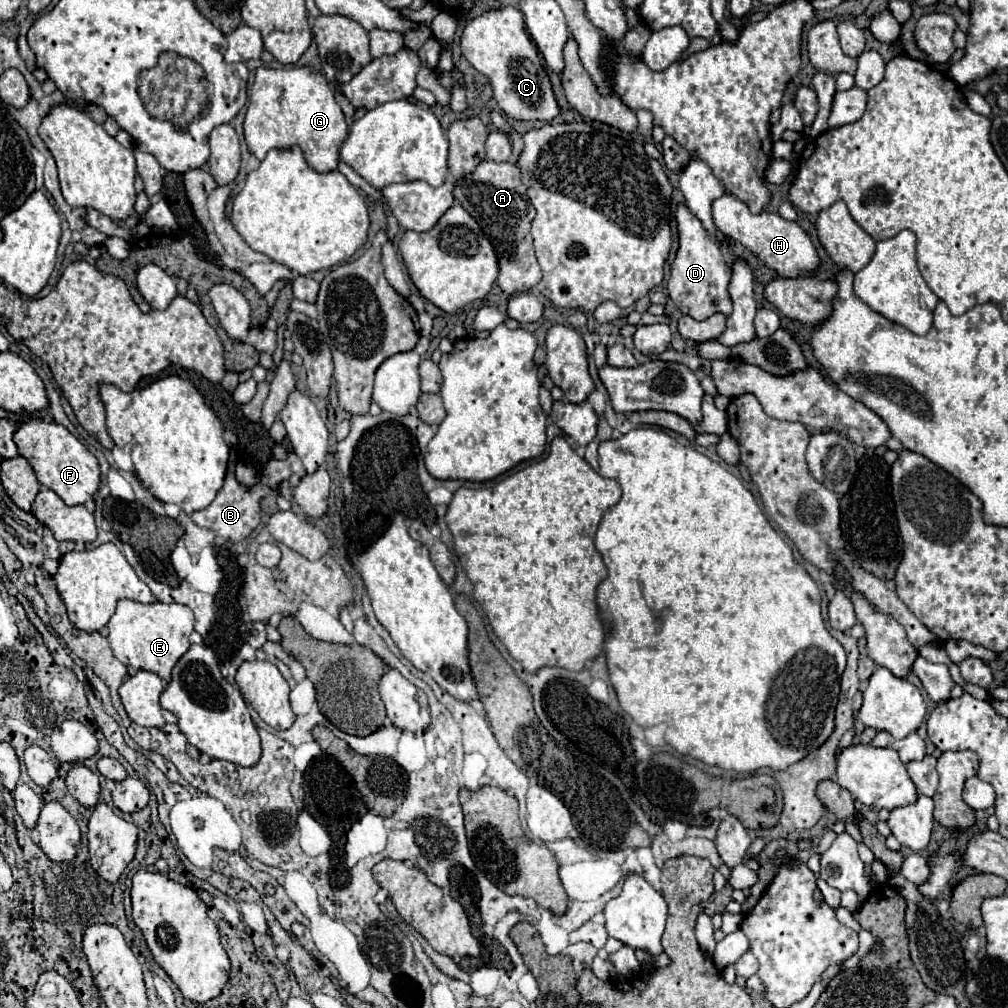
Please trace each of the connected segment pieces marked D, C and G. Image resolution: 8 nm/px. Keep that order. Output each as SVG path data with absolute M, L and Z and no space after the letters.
M678 204L676 210L676 226L678 226L678 252L670 268L668 278L668 294L672 302L688 316L696 320L704 320L714 312L722 312L728 316L732 312L732 300L728 294L728 284L732 278L732 270L724 262L720 254L720 246L714 238L704 230L702 222L688 210L686 204Z
M504 6L496 10L486 10L472 18L462 30L462 54L468 62L482 74L488 76L494 88L494 98L498 106L510 118L518 120L544 120L550 122L560 114L548 74L538 62L538 50L530 42L524 26L524 16L514 6Z
M312 66L258 68L248 94L244 134L250 152L258 160L262 160L272 148L300 146L310 168L320 172L336 170L340 146L348 136L348 124L342 108L334 100L332 88L320 72L314 72Z

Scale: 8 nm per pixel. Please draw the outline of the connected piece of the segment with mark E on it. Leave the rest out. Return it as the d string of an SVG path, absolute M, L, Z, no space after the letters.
M120 600L114 616L108 622L108 642L114 656L130 668L152 670L168 682L172 666L190 648L188 636L194 630L194 612L184 604L150 602L140 604L134 600Z

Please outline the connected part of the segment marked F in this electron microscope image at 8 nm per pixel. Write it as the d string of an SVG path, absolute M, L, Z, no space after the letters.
M30 418L20 424L14 432L14 442L20 456L24 456L36 472L36 478L42 486L54 490L68 506L84 504L92 500L100 484L100 468L94 454L64 426L56 422L46 422L42 418Z

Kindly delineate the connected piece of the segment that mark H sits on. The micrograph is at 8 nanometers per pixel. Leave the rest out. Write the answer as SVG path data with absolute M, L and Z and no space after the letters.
M724 194L714 202L714 222L716 226L738 240L744 248L748 248L754 256L758 256L760 262L764 262L770 270L774 270L778 276L784 278L800 278L800 276L814 276L814 272L820 266L820 256L810 242L808 234L790 220L780 218L778 214L772 212L762 212L762 214L752 214L744 202L738 198L732 198L730 194Z

